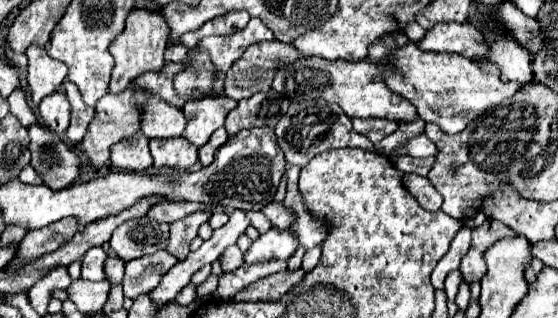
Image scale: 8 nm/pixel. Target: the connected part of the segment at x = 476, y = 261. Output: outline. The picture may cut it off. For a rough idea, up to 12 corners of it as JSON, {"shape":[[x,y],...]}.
{"shape":[[486,222],[472,230],[472,246],[460,264],[464,282],[486,274]]}

